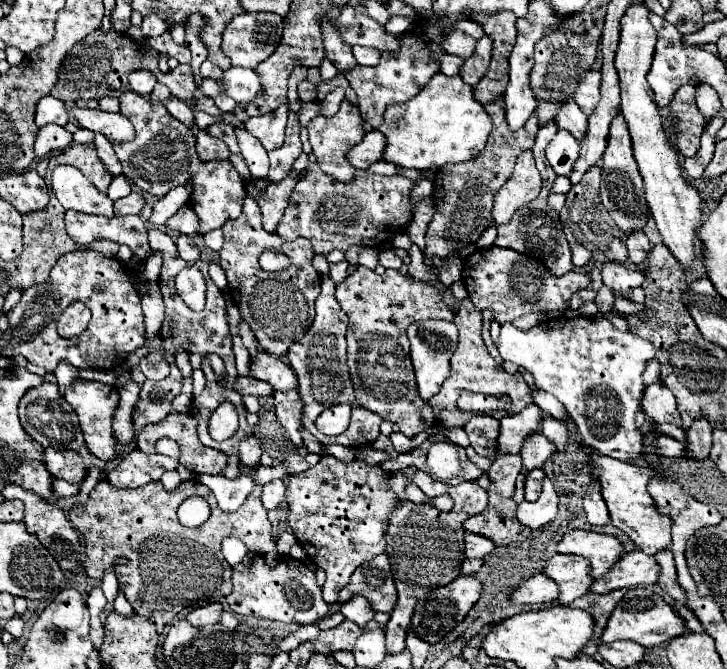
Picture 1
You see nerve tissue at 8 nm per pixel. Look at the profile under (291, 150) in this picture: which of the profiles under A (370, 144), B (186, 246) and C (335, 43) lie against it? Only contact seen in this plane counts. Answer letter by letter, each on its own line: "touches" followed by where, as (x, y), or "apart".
A: apart
B: apart
C: apart

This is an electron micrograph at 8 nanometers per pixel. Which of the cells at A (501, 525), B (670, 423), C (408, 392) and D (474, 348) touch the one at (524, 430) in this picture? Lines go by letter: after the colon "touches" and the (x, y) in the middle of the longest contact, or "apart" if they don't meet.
A: touches (508, 453)
B: apart
C: apart
D: touches (516, 412)

